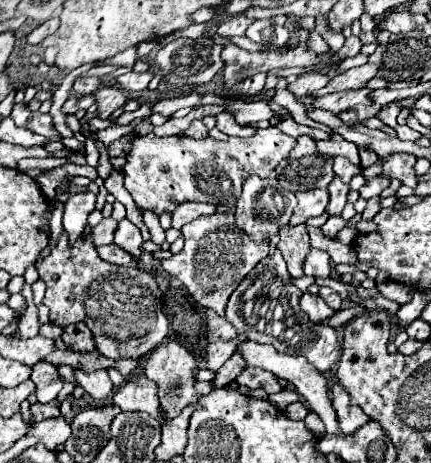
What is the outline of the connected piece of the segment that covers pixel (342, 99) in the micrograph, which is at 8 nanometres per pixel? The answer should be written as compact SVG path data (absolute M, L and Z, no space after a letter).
M359 88L359 90L343 90L343 92L333 92L333 94L327 94L323 98L319 98L315 102L315 108L321 108L321 110L329 110L333 114L341 114L353 106L359 106L359 104L373 104L373 100L369 98L369 88Z

